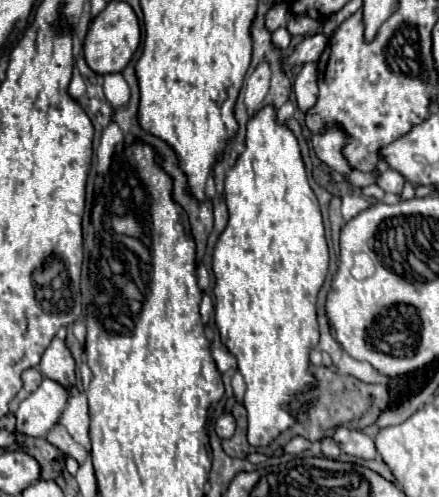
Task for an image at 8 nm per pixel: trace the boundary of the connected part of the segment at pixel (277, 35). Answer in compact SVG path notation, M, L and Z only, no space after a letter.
M278 28L278 30L272 34L272 42L274 42L278 48L286 50L288 44L290 44L290 32L288 32L286 28Z

